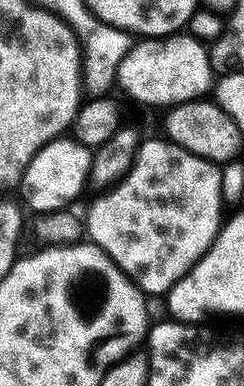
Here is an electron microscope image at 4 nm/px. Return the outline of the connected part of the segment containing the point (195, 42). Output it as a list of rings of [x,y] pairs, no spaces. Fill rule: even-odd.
[[[176,32],[167,35],[166,38],[143,38],[136,41],[125,56],[125,60],[121,60],[117,84],[133,101],[140,102],[143,106],[170,108],[182,102],[193,102],[210,95],[216,81],[217,75],[211,69],[208,47],[188,32]]]

